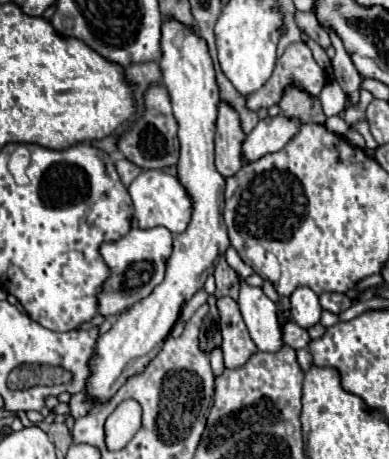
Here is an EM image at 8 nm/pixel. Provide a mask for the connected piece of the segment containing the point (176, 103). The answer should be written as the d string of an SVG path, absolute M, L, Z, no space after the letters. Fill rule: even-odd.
M174 18L164 20L162 24L162 84L166 86L174 118L178 122L178 138L180 138L180 160L178 180L184 184L188 194L194 198L194 214L188 228L182 234L174 236L174 250L166 264L164 280L150 292L150 296L142 298L138 306L130 306L126 314L118 314L110 332L98 338L96 354L90 360L90 378L86 382L88 396L92 400L106 402L114 396L114 392L126 382L128 376L142 372L146 364L158 354L162 342L170 334L174 322L180 316L182 306L204 288L206 278L214 272L218 258L230 246L226 226L222 222L222 198L224 198L224 178L218 174L214 166L214 132L216 132L216 114L220 102L220 90L214 78L214 64L208 52L208 44L198 38L194 30L186 30L182 22L174 22Z

